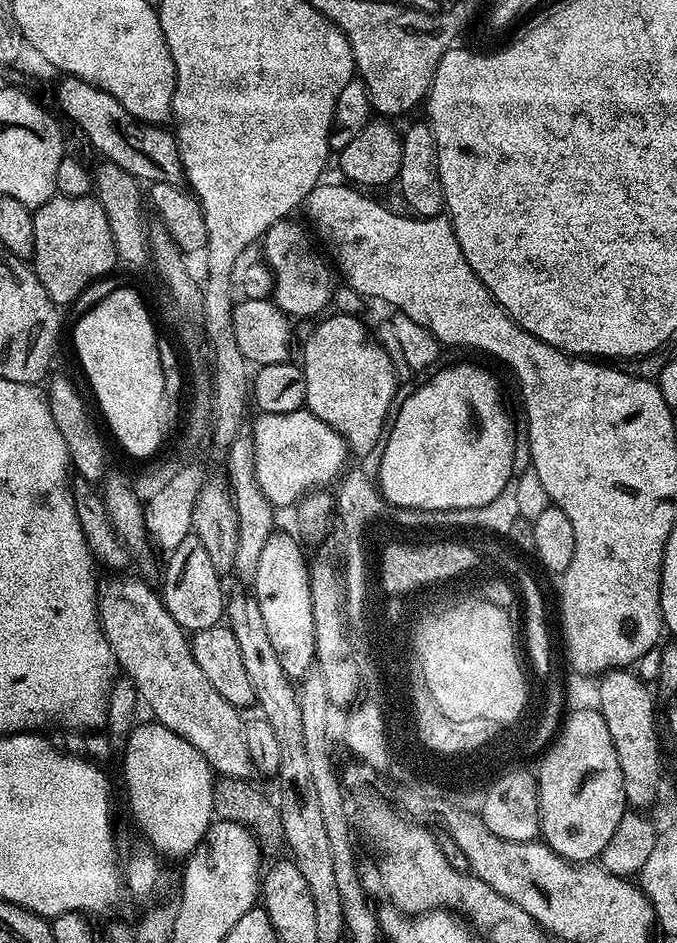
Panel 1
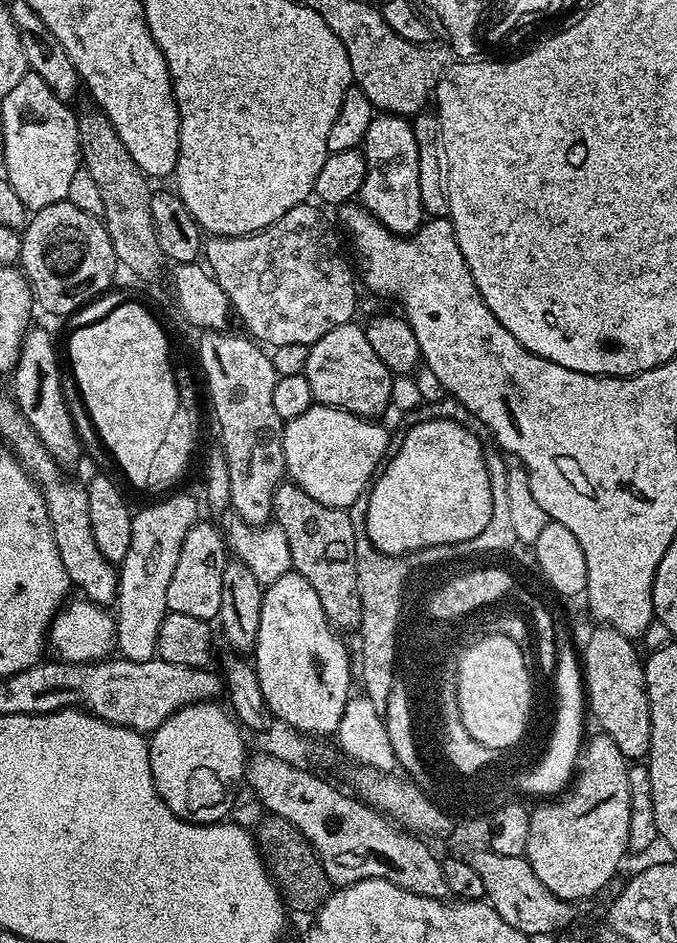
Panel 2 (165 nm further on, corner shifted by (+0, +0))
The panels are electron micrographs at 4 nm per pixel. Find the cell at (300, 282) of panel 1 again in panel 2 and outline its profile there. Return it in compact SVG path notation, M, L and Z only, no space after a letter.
M305 202L286 210L278 222L260 232L251 232L248 236L212 236L203 241L202 256L205 261L208 259L207 271L222 286L235 319L237 316L244 323L243 331L261 345L273 349L303 343L310 346L330 334L330 330L353 323L358 280L349 257L347 260L340 253L335 230L319 210L315 203Z

